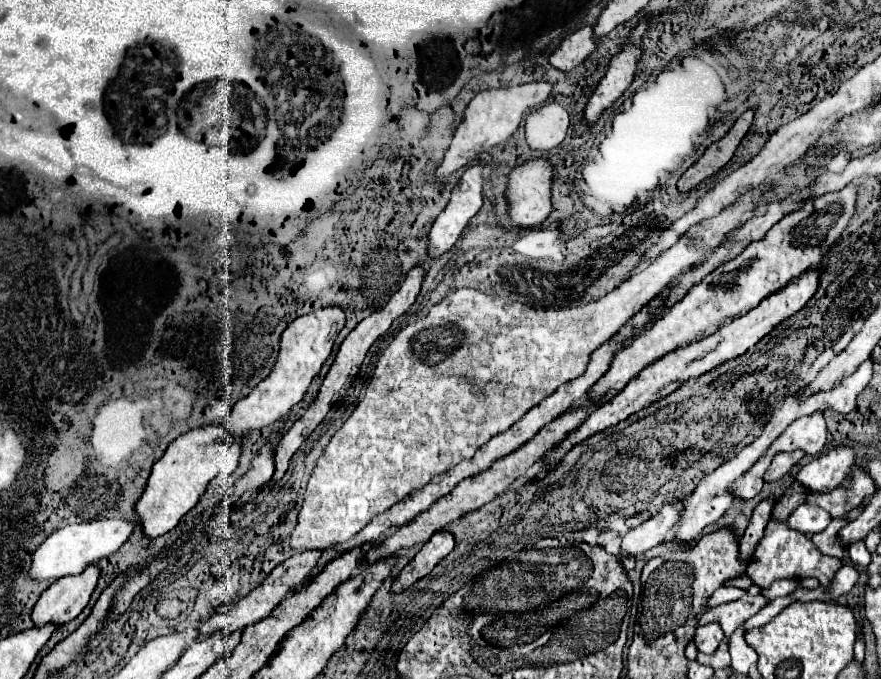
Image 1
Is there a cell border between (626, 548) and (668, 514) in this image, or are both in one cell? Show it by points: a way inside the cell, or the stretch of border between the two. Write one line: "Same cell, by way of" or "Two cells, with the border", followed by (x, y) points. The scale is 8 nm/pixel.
Same cell, by way of (651, 533)

